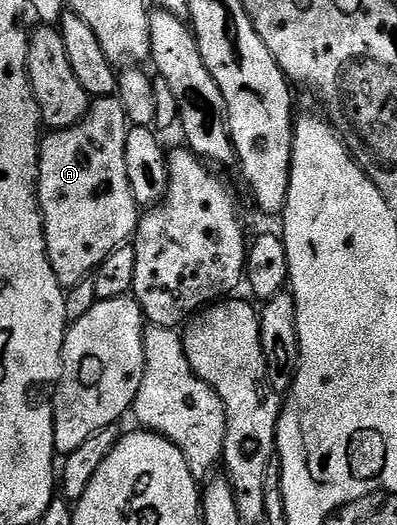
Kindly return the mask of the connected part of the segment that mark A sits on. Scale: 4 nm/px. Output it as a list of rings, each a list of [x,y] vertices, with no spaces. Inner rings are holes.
[[[114,95],[96,98],[90,104],[89,114],[79,123],[66,129],[54,129],[42,136],[37,164],[37,207],[43,219],[47,259],[51,263],[51,271],[55,271],[55,279],[59,279],[63,287],[90,280],[103,259],[126,244],[137,232],[139,206],[131,195],[125,155],[130,128],[121,98]]]

